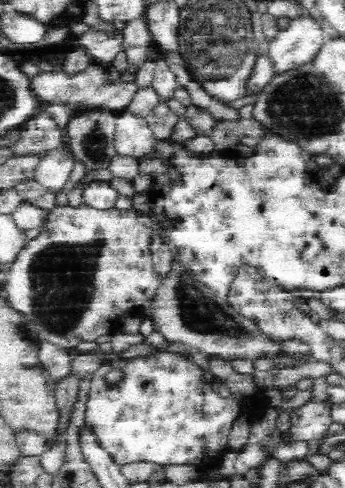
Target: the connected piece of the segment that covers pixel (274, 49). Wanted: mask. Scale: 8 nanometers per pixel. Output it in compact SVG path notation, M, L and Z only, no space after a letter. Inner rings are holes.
M312 16L297 17L290 20L288 28L279 30L275 40L269 43L269 54L276 64L276 73L282 74L287 70L294 70L296 67L309 64L320 53L327 39L328 37L322 30L322 24Z

